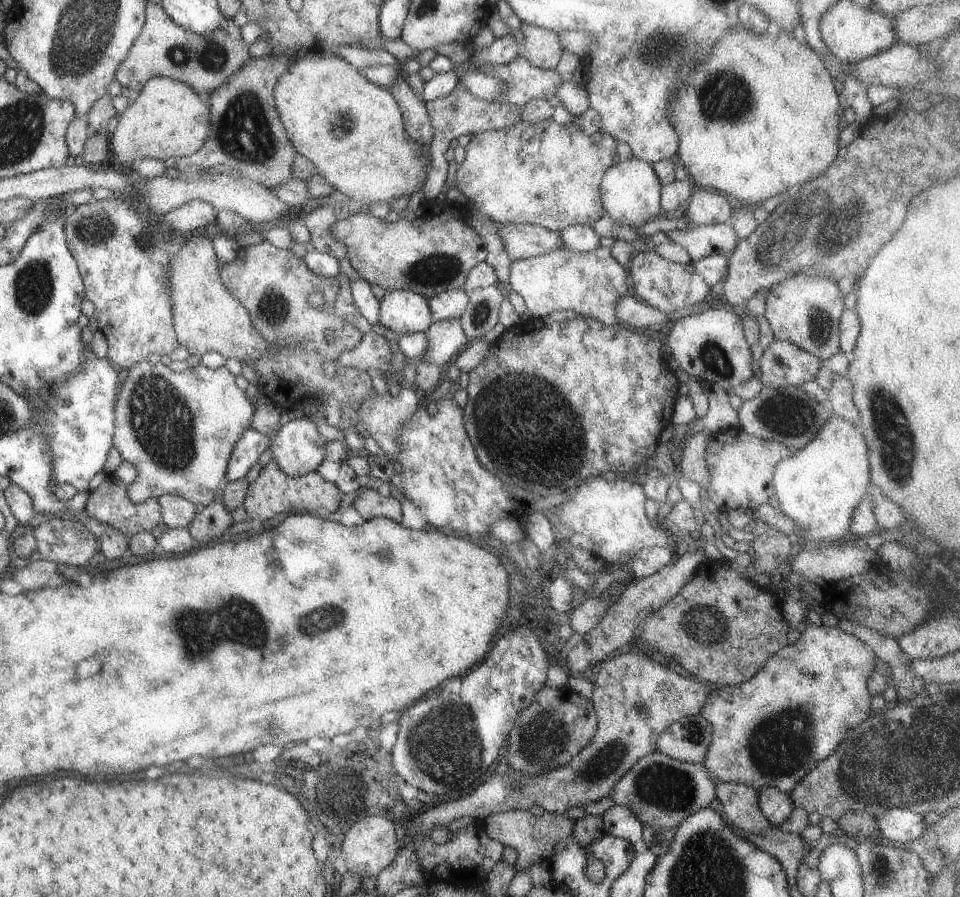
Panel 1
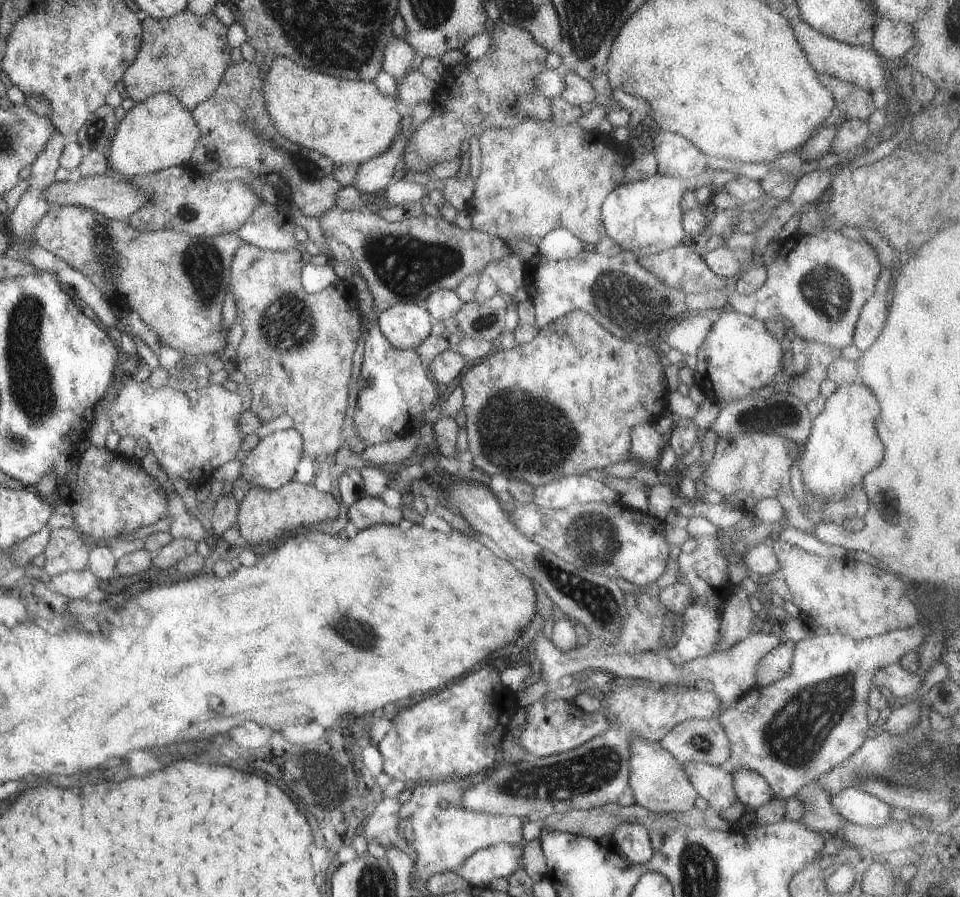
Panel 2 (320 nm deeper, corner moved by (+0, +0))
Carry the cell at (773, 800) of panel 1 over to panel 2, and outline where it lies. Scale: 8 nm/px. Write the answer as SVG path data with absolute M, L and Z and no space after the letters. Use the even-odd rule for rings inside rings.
M739 767L730 775L735 798L745 807L755 810L773 797L767 783L754 770Z

